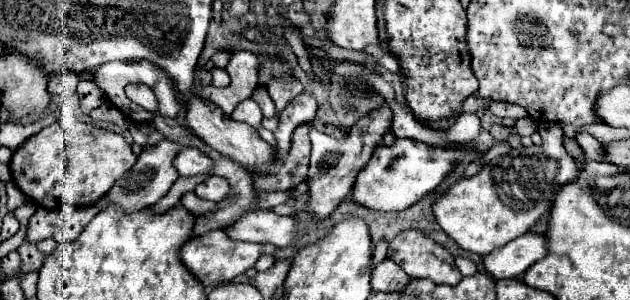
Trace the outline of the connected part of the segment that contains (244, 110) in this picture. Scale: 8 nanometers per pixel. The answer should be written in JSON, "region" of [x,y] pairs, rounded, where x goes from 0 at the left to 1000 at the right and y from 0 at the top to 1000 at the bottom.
{"region":[[[394,327],[394,333],[384,333],[384,340],[375,353],[375,367],[368,373],[368,393],[378,400],[378,407],[390,407],[390,413],[397,413],[400,427],[413,427],[419,387],[416,387],[416,367],[410,360],[410,347]]]}

